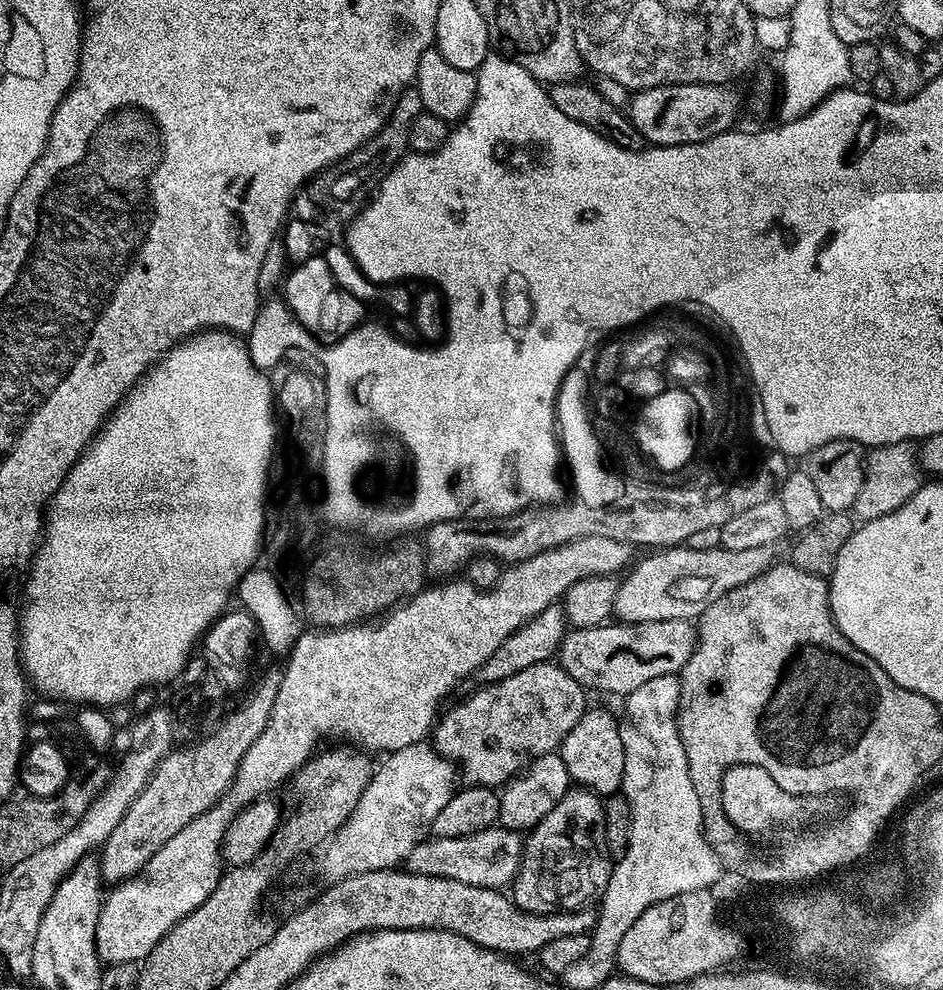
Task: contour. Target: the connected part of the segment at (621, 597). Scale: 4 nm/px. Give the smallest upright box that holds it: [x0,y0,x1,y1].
[616,545,777,624]

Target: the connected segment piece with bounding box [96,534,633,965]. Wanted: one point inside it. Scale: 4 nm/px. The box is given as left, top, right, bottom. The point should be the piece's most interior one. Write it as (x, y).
(380, 685)

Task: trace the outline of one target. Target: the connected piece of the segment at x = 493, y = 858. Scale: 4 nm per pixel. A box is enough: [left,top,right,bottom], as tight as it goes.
[406,826,525,890]

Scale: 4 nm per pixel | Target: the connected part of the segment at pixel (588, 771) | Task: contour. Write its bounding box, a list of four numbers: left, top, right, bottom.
[558,707,626,798]

